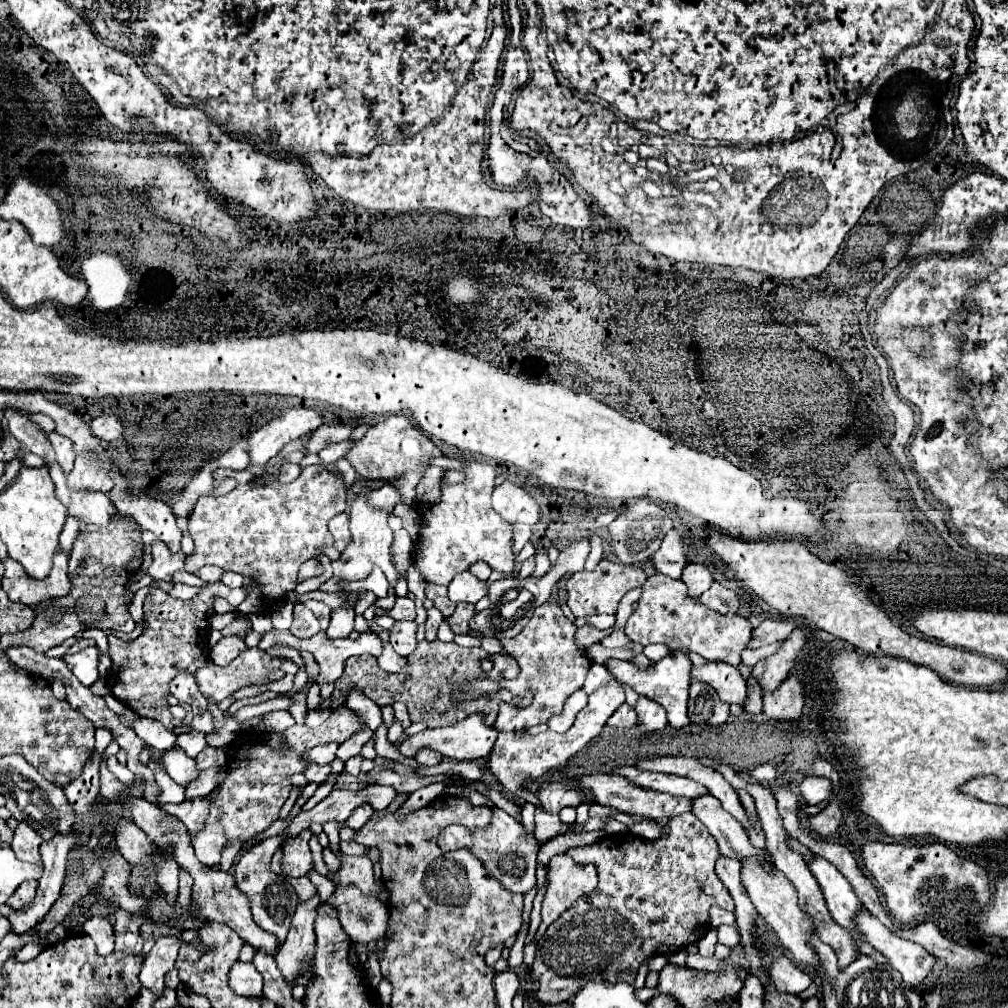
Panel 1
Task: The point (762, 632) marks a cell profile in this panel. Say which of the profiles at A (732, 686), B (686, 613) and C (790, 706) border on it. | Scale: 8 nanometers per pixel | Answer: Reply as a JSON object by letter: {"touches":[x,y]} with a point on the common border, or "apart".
{"A":"apart","B":{"touches":[751,638]},"C":"apart"}

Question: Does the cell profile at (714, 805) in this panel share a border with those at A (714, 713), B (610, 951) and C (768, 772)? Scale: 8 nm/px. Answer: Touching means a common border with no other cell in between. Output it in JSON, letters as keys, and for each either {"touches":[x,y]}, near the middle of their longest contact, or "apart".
{"A":"apart","B":{"touches":[707,830]},"C":"apart"}

